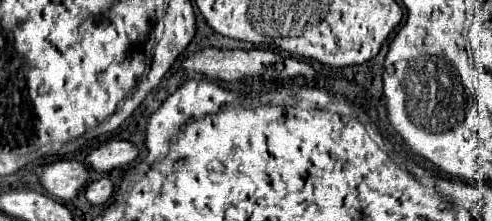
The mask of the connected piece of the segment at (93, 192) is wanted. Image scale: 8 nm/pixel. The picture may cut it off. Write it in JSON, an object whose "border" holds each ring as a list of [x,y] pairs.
{"border":[[[99,178],[91,184],[87,184],[87,188],[85,188],[85,198],[91,204],[105,204],[111,194],[113,194],[113,184],[109,178]]]}

